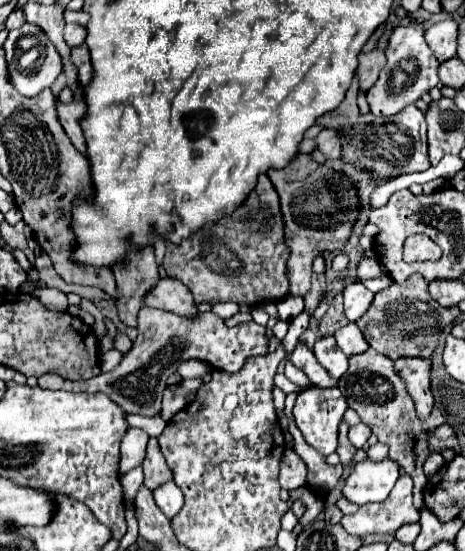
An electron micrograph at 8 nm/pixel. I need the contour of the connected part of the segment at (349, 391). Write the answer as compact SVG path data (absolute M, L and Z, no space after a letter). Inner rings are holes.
M373 348L361 354L349 356L349 370L341 376L339 390L345 394L347 404L353 410L357 410L359 418L373 426L373 434L379 438L379 442L389 446L389 458L401 464L401 468L409 476L413 476L413 482L415 482L413 504L417 504L421 510L423 508L423 462L431 454L427 446L427 438L437 424L445 422L445 418L441 418L441 412L433 408L429 422L421 424L415 414L413 400L409 398L401 378L397 378L391 360L375 352Z

